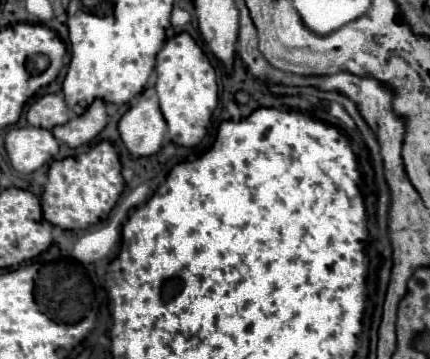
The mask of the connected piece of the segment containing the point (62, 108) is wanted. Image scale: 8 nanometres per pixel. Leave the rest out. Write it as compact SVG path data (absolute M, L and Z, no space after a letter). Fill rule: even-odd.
M45 94L27 110L27 122L31 126L39 126L47 130L59 124L65 124L69 118L71 118L71 112L61 94Z

